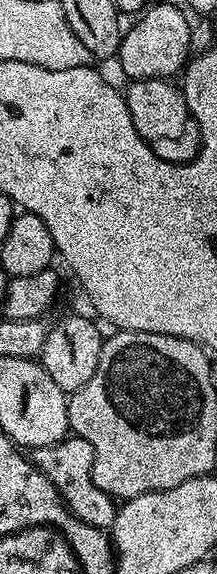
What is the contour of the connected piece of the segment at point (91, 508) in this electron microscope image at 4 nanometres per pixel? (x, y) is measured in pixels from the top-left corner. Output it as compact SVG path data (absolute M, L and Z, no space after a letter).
M68 437L48 447L36 447L29 458L36 469L49 480L63 498L63 505L79 518L80 523L106 532L115 523L119 512L116 500L106 495L93 481L93 457L95 450L89 441L78 437Z

